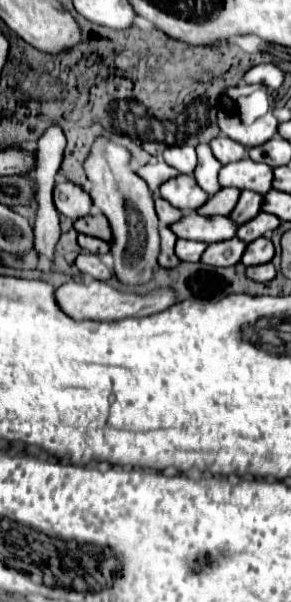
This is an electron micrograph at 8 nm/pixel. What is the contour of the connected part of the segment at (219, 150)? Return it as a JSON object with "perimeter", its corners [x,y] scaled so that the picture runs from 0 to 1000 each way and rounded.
{"perimeter":[[[766,223],[746,226],[746,229],[732,229],[732,233],[718,236],[718,243],[725,243],[725,249],[732,249],[732,259],[739,259],[759,272],[808,269],[808,266],[835,262],[835,256],[842,256],[842,246],[835,246],[821,236],[808,236],[808,233],[794,233],[794,229],[766,226]]]}

